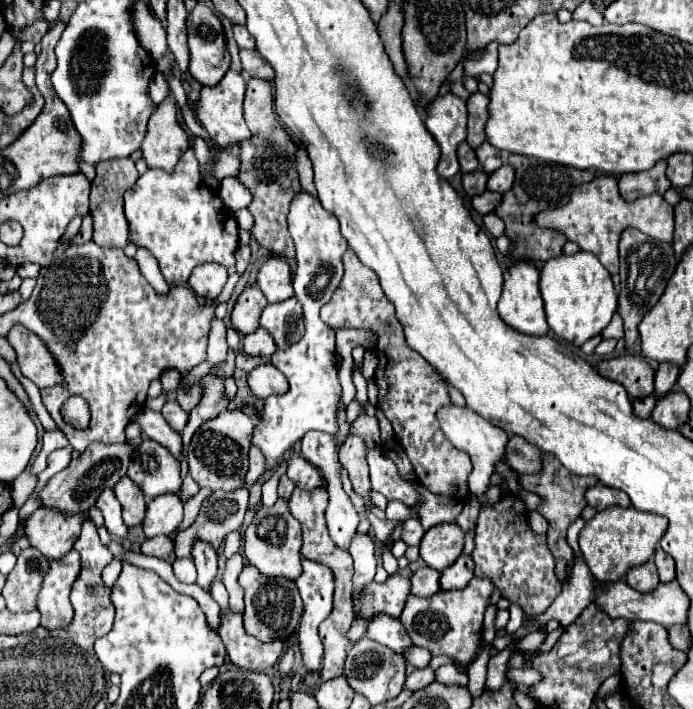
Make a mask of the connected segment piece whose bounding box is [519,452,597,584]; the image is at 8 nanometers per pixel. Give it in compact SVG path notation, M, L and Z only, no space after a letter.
M541 452L541 470L537 474L531 474L531 476L519 476L519 486L523 486L525 490L529 492L535 492L537 496L541 496L541 504L537 506L537 512L547 518L549 522L549 530L547 530L547 546L549 550L553 552L555 556L555 572L559 576L559 580L565 584L569 574L571 574L571 546L567 544L567 528L569 524L581 514L581 510L587 506L585 502L585 490L589 486L597 484L595 476L587 476L587 478L581 478L581 476L573 476L563 468L563 464L559 464L559 460L555 460L555 456L547 456L547 452L543 454Z

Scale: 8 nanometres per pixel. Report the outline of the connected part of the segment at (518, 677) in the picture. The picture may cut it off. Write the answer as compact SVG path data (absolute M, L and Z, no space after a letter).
M509 668L507 670L507 678L509 680L515 680L517 684L525 684L525 686L531 686L531 684L535 684L535 680L539 682L539 678L541 678L541 674L539 672L535 672L533 668L525 668L525 670L521 670L521 668Z

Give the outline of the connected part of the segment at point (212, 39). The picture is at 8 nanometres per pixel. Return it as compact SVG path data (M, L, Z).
M197 4L187 16L187 30L189 30L189 48L191 48L189 74L201 86L219 84L221 76L229 70L229 64L231 64L231 56L229 56L229 50L225 46L225 34L223 34L223 26L221 26L219 18L205 4Z

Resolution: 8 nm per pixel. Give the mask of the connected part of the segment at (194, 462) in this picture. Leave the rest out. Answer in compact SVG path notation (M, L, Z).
M225 410L217 418L207 420L207 424L199 426L199 432L195 432L187 448L187 464L189 474L201 488L231 492L243 486L253 426L253 420L241 410Z

